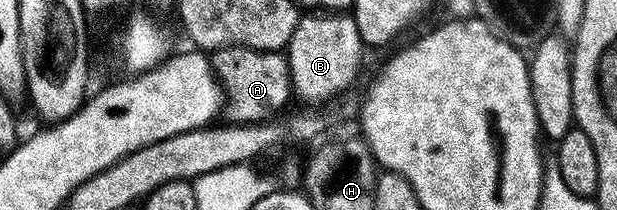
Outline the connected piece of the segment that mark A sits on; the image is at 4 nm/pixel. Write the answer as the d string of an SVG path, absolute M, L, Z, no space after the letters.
M223 48L211 53L210 61L216 79L226 97L229 125L262 124L279 117L293 99L292 75L287 55L278 52L255 52L249 48Z

